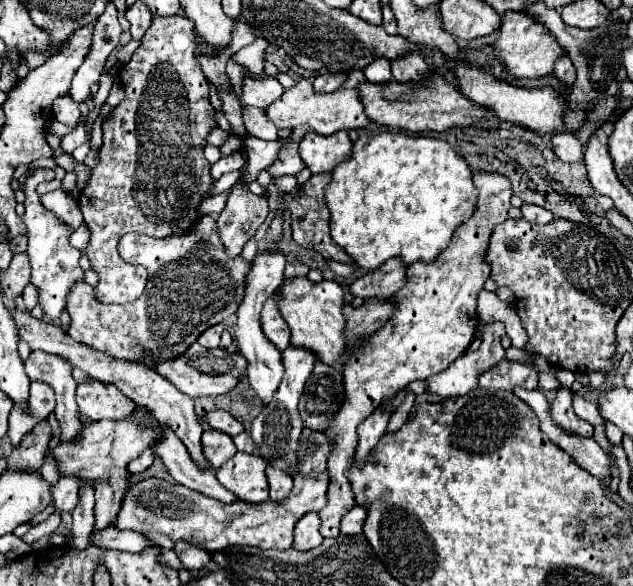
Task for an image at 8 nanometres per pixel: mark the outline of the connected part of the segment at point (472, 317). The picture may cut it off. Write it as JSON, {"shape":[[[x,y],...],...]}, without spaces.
{"shape":[[[473,171],[473,183],[479,191],[479,199],[473,215],[457,227],[451,245],[437,257],[437,263],[413,263],[407,267],[407,283],[391,297],[395,313],[389,321],[375,331],[361,345],[361,351],[349,359],[343,367],[345,375],[345,403],[333,423],[323,431],[329,443],[333,443],[327,457],[329,491],[327,505],[319,511],[321,535],[339,537],[339,521],[351,507],[355,507],[353,491],[349,487],[345,471],[351,467],[351,459],[357,447],[357,427],[371,415],[383,397],[389,397],[417,379],[427,379],[445,371],[459,355],[463,355],[477,333],[477,293],[489,277],[489,263],[485,263],[485,251],[493,227],[507,219],[509,199],[513,195],[507,177],[497,173]]]}

